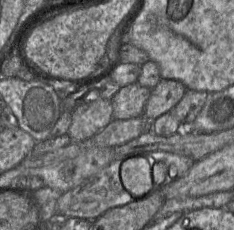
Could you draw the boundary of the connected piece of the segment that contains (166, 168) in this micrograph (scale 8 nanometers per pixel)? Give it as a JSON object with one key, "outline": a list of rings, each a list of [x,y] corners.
{"outline":[[[165,151],[137,153],[132,157],[151,157],[157,162],[156,172],[153,172],[154,189],[180,179],[195,164],[195,161],[187,156]]]}

